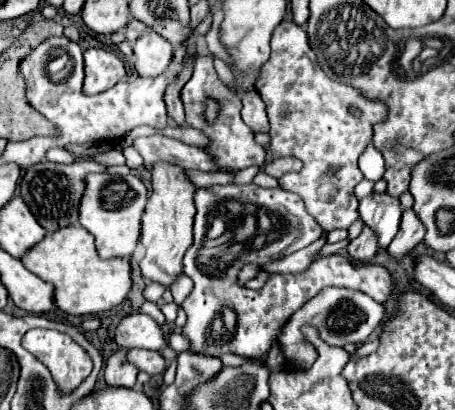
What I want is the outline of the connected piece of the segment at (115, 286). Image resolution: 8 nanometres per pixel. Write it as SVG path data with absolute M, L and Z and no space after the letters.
M80 225L64 227L48 233L22 263L46 283L56 287L56 307L68 315L94 315L120 305L132 289L130 257L100 259L96 253L94 237Z

